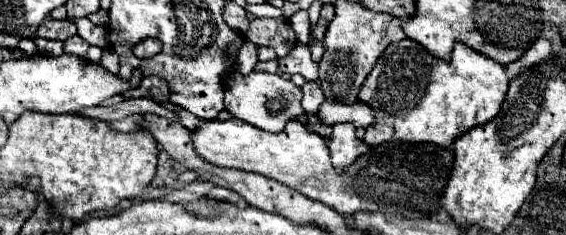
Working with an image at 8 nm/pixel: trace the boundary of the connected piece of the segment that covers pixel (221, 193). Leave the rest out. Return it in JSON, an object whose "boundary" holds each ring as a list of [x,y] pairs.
{"boundary":[[[214,186],[205,197],[207,199],[228,201],[237,205],[238,207],[241,207],[241,204],[245,202],[245,200],[235,191],[219,186]]]}

